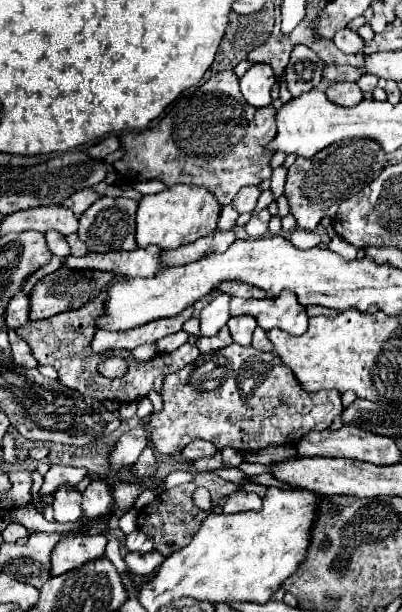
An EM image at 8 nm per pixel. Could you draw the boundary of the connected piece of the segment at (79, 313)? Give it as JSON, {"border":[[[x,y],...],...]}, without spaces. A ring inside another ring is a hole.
{"border":[[[106,287],[104,291],[100,291],[100,295],[98,295],[96,299],[92,299],[88,305],[84,305],[84,307],[80,307],[80,309],[64,311],[64,313],[60,313],[60,315],[54,315],[54,317],[42,319],[42,321],[28,321],[28,325],[22,325],[20,329],[16,329],[16,333],[30,345],[32,355],[34,355],[34,359],[36,359],[40,365],[50,365],[50,367],[54,367],[54,369],[58,371],[58,381],[60,381],[64,387],[76,389],[76,391],[80,391],[80,393],[84,393],[84,395],[88,395],[88,397],[94,397],[94,399],[108,399],[108,401],[128,403],[128,401],[146,397],[148,391],[152,391],[152,389],[154,389],[154,391],[160,391],[160,389],[162,389],[162,381],[164,381],[164,377],[166,377],[168,373],[174,373],[174,371],[182,369],[184,365],[192,363],[200,353],[198,353],[196,345],[188,345],[188,343],[186,343],[186,345],[178,347],[178,349],[172,351],[172,353],[156,353],[152,359],[142,361],[142,363],[134,361],[134,359],[128,355],[128,357],[126,357],[128,371],[126,371],[122,377],[116,377],[116,379],[104,377],[104,375],[98,371],[98,365],[100,365],[102,361],[106,361],[108,357],[104,357],[104,355],[92,355],[92,351],[90,351],[90,341],[92,341],[92,337],[94,337],[94,333],[96,333],[96,327],[92,325],[92,321],[102,313],[102,303],[104,303],[104,299],[106,299],[106,291],[108,291],[108,287]]]}

